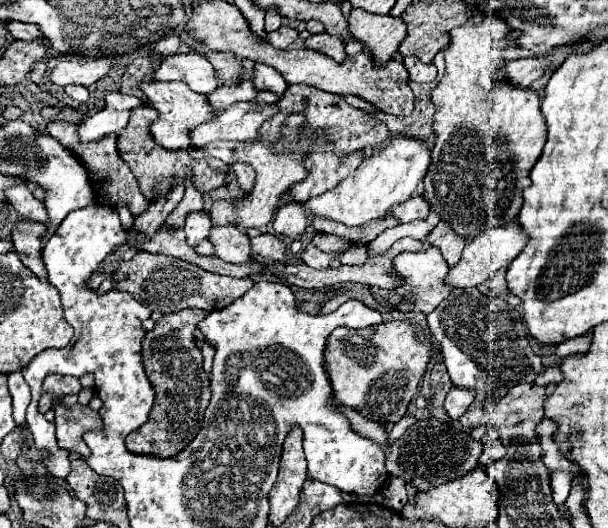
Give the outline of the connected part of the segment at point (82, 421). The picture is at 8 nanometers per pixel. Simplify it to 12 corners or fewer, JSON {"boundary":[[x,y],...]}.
{"boundary":[[79,403],[55,405],[57,445],[89,455],[85,431],[99,429],[99,413]]}

